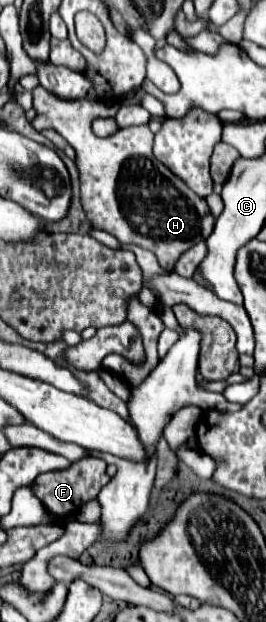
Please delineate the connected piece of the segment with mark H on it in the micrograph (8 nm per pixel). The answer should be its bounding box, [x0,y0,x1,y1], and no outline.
[31,86,215,270]

